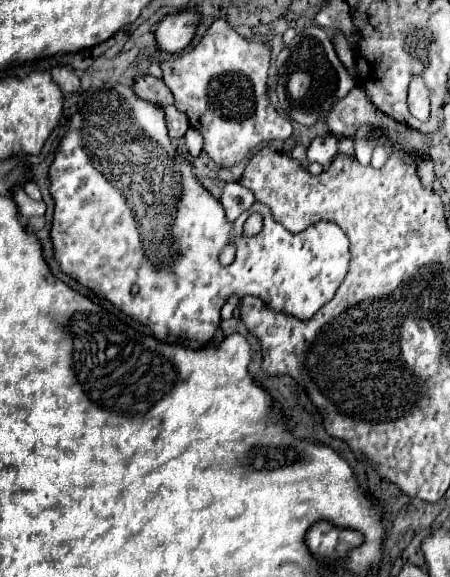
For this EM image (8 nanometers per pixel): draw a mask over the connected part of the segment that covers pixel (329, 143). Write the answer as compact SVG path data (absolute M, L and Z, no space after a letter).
M332 134L314 138L314 142L308 148L308 162L318 162L322 166L328 164L338 152L338 142L340 142L340 138L332 136Z

